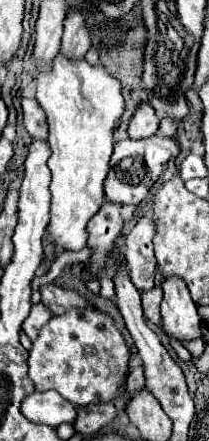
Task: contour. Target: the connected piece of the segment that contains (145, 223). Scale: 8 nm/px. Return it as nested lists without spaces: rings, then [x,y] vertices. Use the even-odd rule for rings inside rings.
[[[143,214],[137,222],[137,226],[127,236],[125,244],[125,258],[129,266],[131,282],[137,286],[139,292],[145,292],[155,286],[155,254],[153,254],[153,222],[149,214]]]

